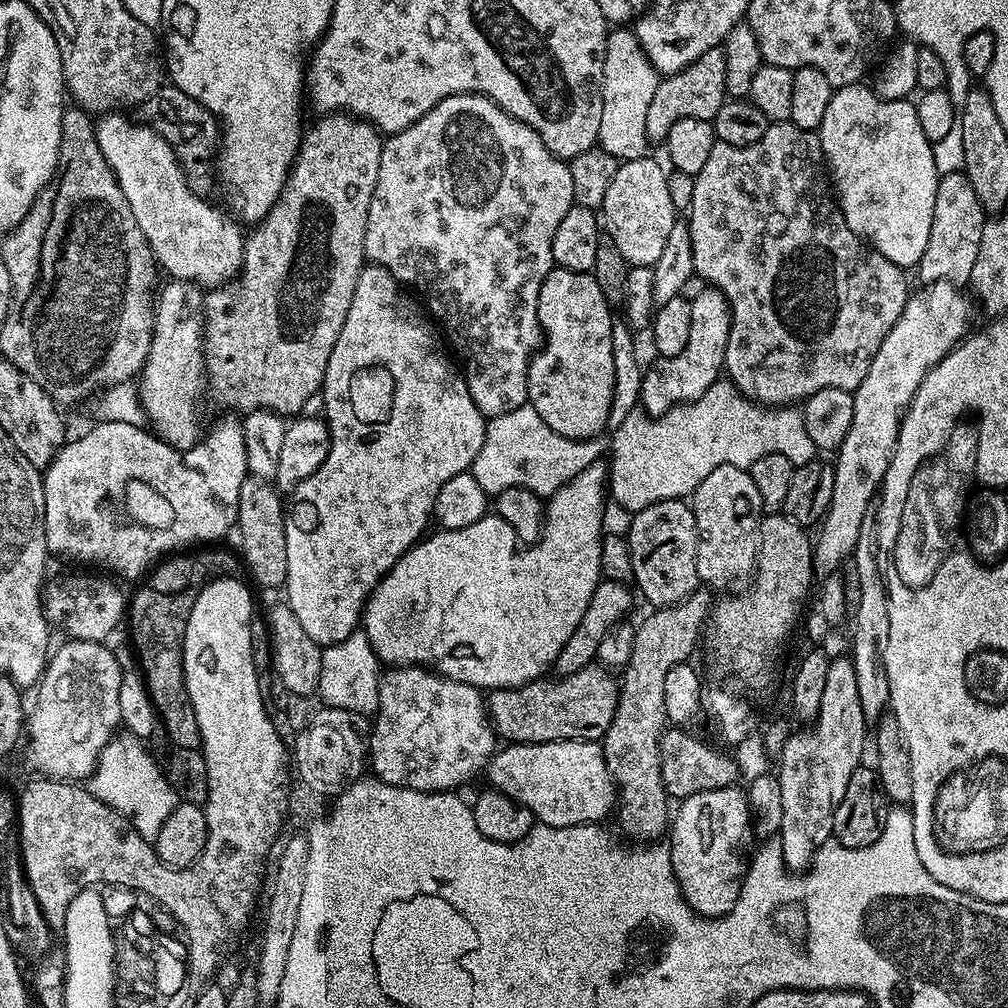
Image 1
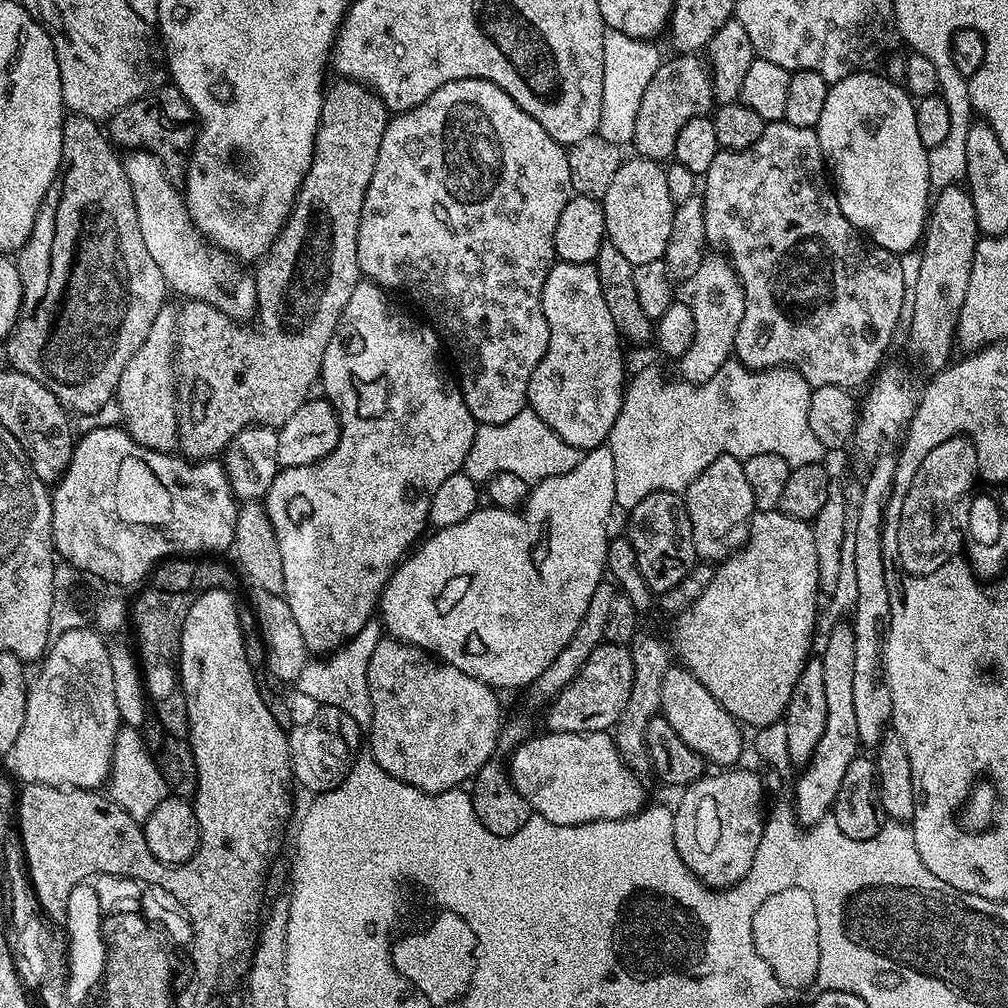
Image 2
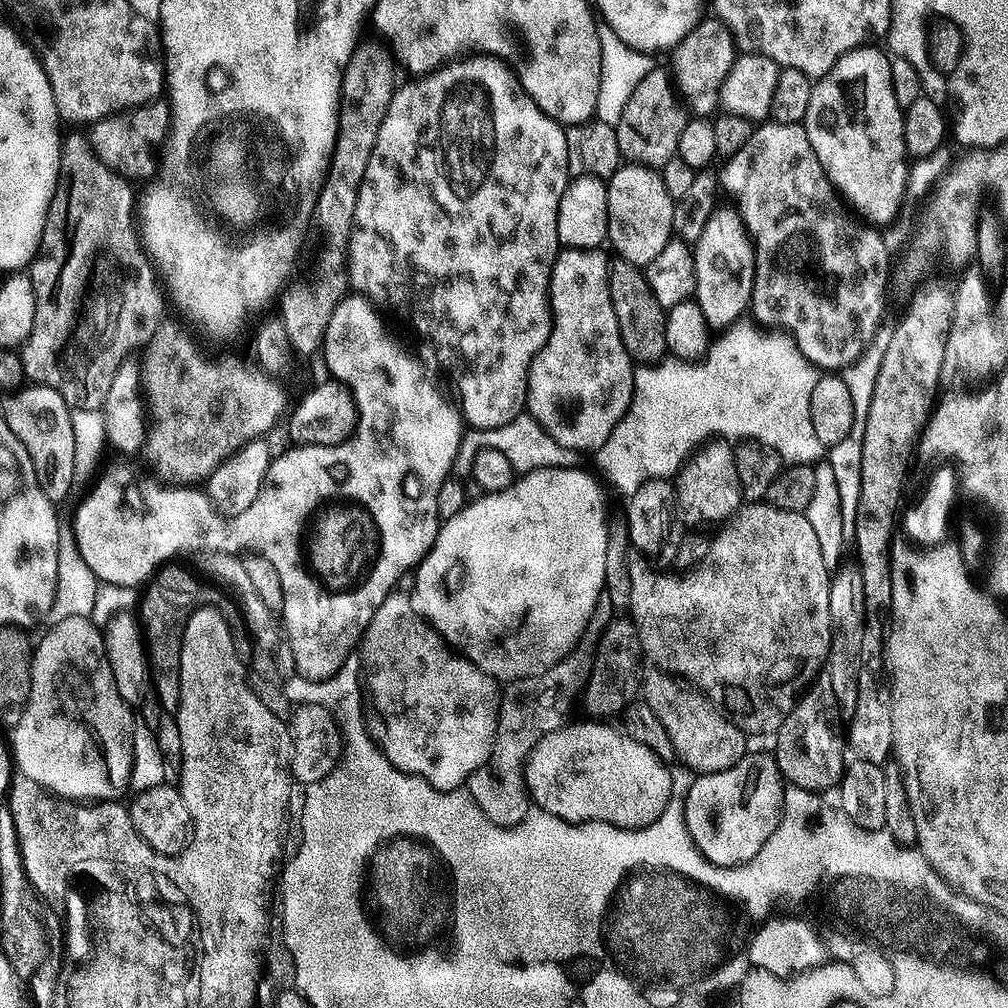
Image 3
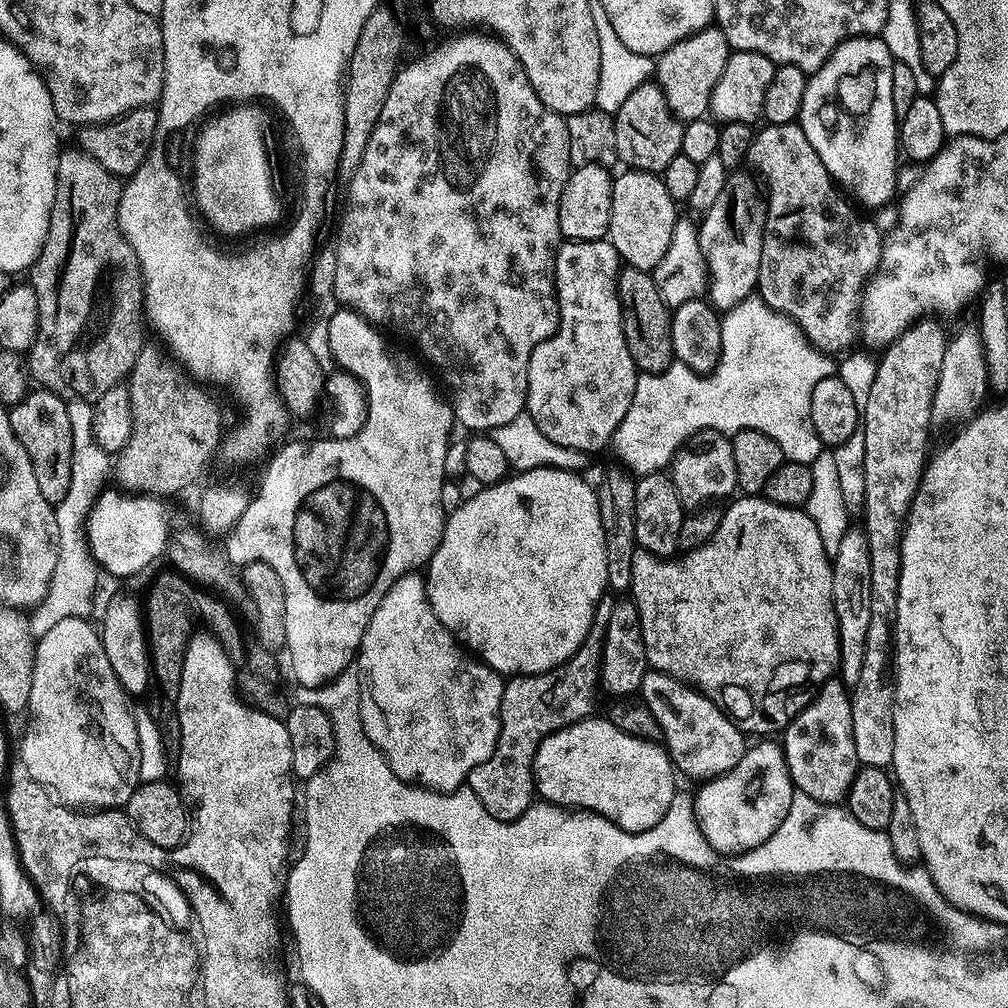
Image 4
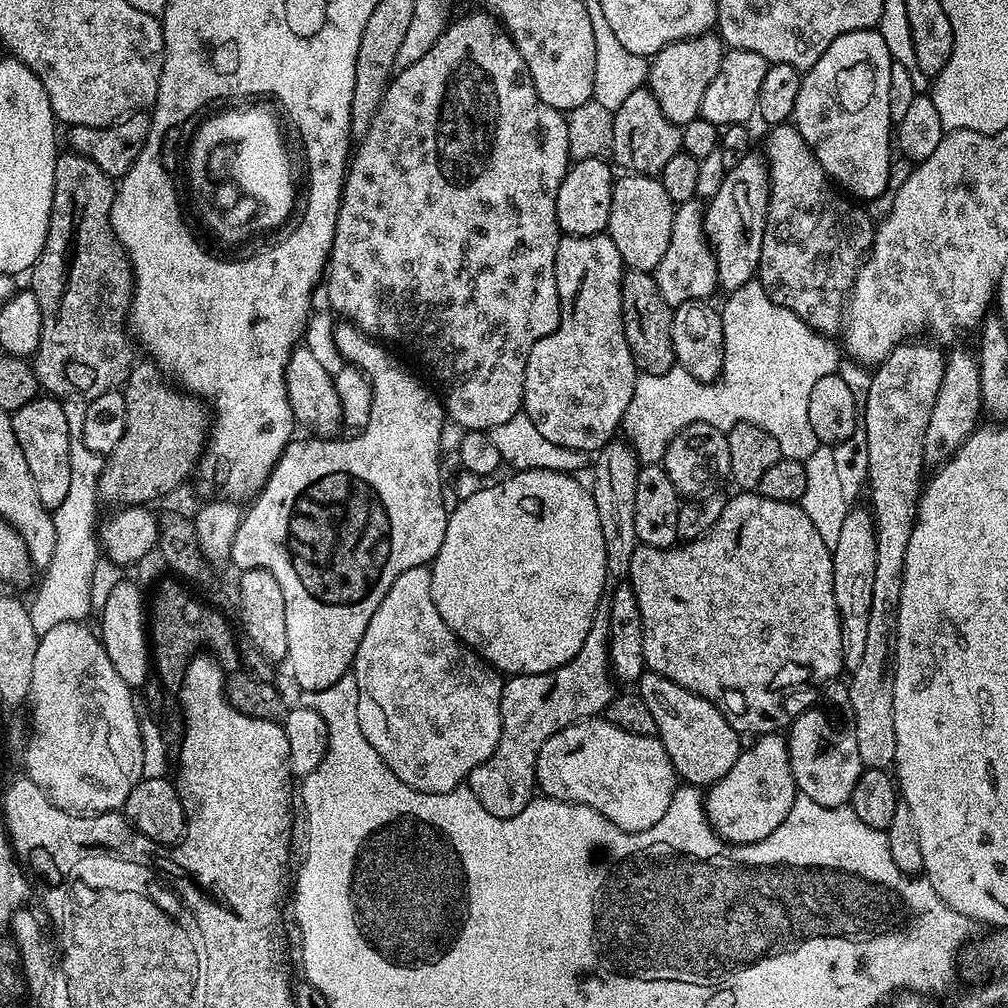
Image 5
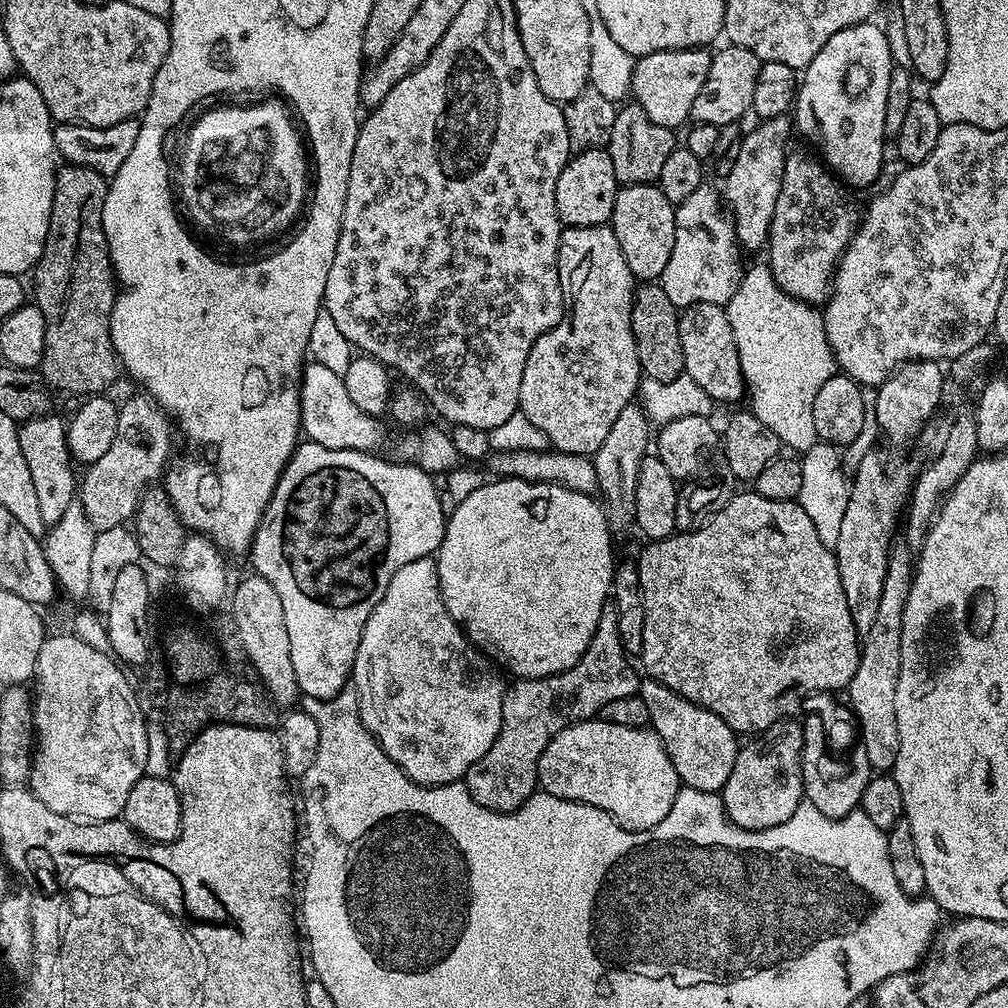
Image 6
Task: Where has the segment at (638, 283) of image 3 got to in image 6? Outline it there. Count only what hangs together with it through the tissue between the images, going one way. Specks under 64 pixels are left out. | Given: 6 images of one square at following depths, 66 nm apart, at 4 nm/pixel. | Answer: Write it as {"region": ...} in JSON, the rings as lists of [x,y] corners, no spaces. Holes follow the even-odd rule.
{"region":[[[644,282],[637,287],[636,297],[632,299],[632,333],[640,370],[647,379],[665,384],[685,375],[678,309],[666,298],[659,283]]]}

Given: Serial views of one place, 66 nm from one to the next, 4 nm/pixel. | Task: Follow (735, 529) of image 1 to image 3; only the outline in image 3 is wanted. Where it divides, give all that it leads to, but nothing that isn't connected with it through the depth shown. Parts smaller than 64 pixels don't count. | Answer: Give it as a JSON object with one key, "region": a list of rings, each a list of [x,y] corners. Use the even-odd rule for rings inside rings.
{"region":[[[712,438],[696,449],[684,462],[674,480],[676,501],[685,521],[720,520],[724,522],[742,504],[738,466],[733,445],[723,438]]]}

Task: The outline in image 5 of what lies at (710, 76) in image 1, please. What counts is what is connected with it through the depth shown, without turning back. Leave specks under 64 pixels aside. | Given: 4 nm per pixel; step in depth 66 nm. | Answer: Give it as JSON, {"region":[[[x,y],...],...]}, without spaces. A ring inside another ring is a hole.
{"region":[[[647,86],[628,95],[626,102],[614,109],[612,121],[614,142],[610,156],[617,165],[620,163],[624,167],[625,173],[659,177],[662,166],[682,150],[681,125],[670,122],[666,114],[662,114],[662,106],[658,106],[652,89]]]}

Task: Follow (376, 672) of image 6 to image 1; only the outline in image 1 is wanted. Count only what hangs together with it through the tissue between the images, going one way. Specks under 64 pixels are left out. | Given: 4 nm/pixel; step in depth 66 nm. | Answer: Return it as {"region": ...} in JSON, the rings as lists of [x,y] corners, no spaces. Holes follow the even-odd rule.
{"region":[[[392,666],[380,677],[380,693],[378,694],[378,711],[374,716],[374,723],[370,728],[370,768],[373,768],[375,779],[393,784],[399,788],[413,788],[419,792],[447,792],[459,789],[463,780],[468,780],[476,771],[483,769],[492,759],[498,748],[498,737],[488,719],[486,696],[481,689],[463,684],[457,680],[450,680],[435,670],[424,666]]]}

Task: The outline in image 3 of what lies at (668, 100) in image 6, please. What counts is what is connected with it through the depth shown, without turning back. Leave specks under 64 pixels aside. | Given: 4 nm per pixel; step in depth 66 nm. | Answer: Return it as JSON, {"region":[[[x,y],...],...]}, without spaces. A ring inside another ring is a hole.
{"region":[[[701,19],[700,23],[692,29],[691,34],[682,38],[682,42],[670,52],[670,57],[672,56],[670,76],[674,81],[674,87],[682,97],[683,103],[689,109],[692,107],[696,111],[693,113],[700,118],[717,111],[722,82],[726,82],[726,74],[730,74],[730,66],[734,66],[738,55],[732,31],[720,19],[711,19]]]}

